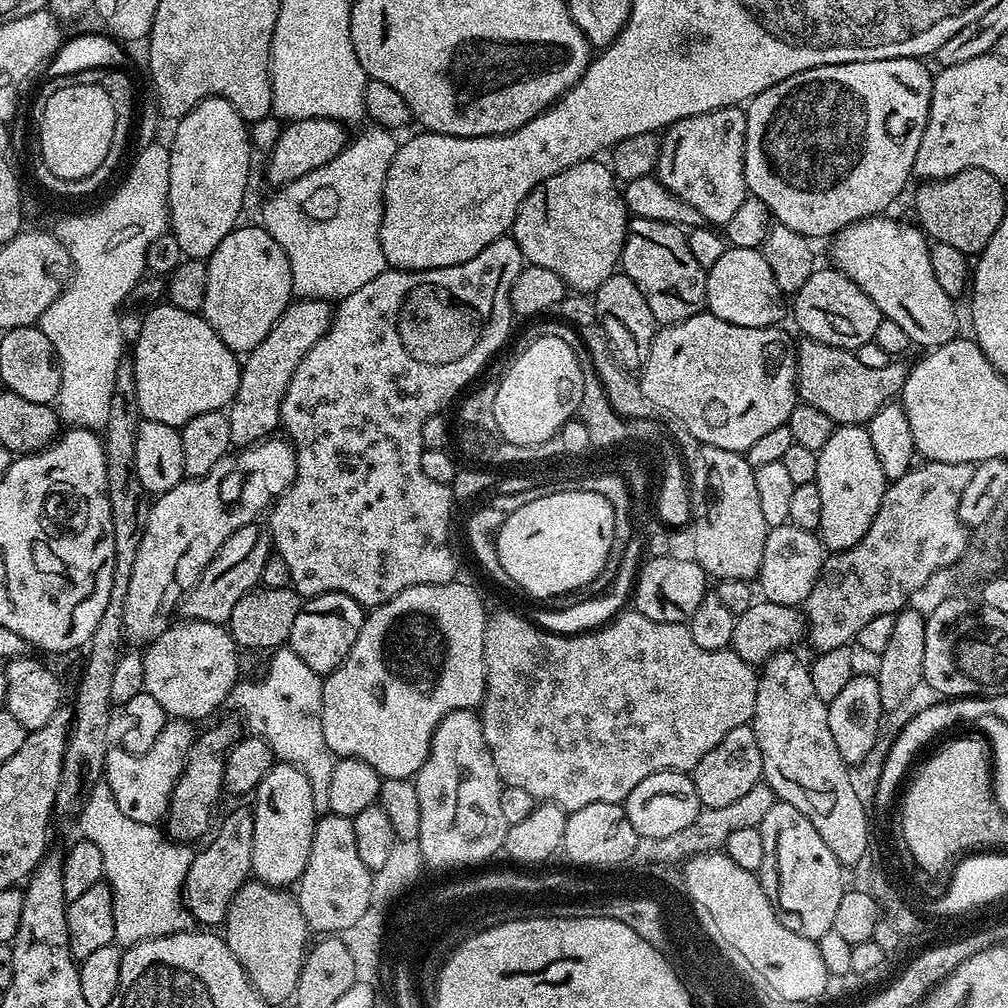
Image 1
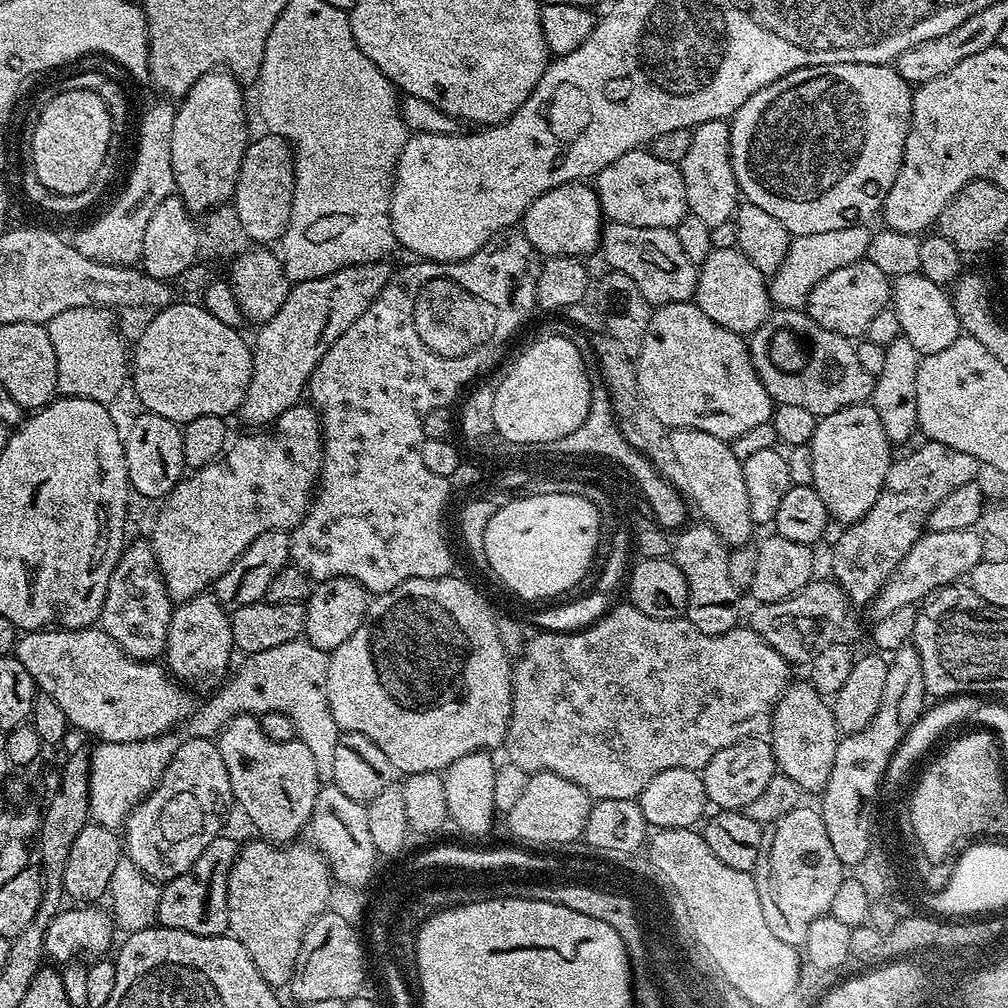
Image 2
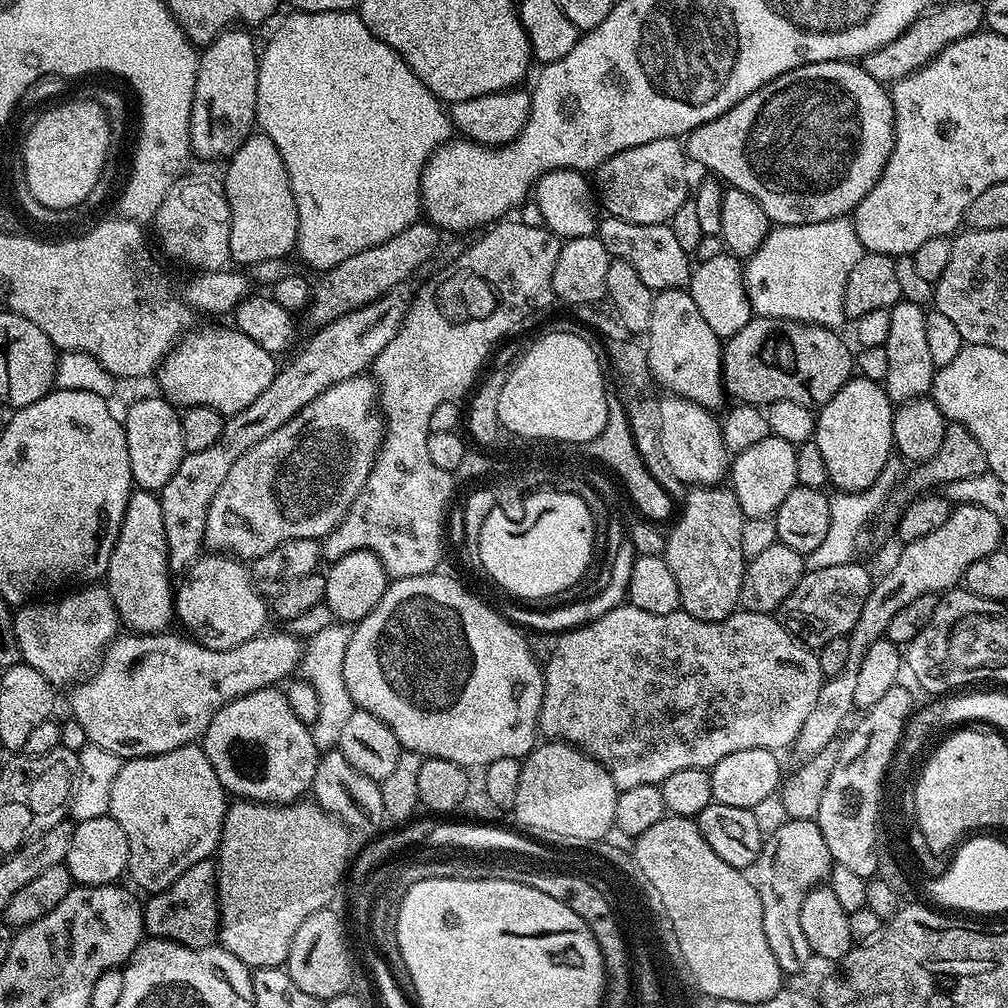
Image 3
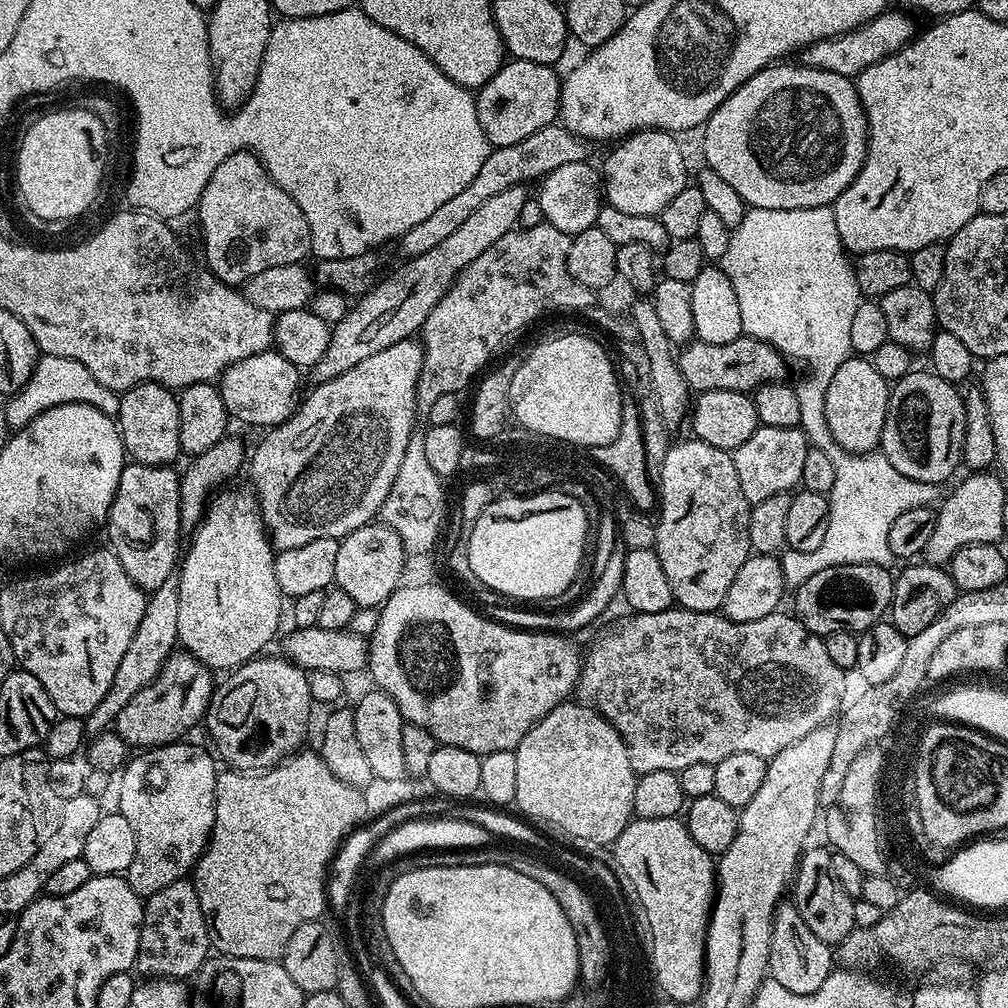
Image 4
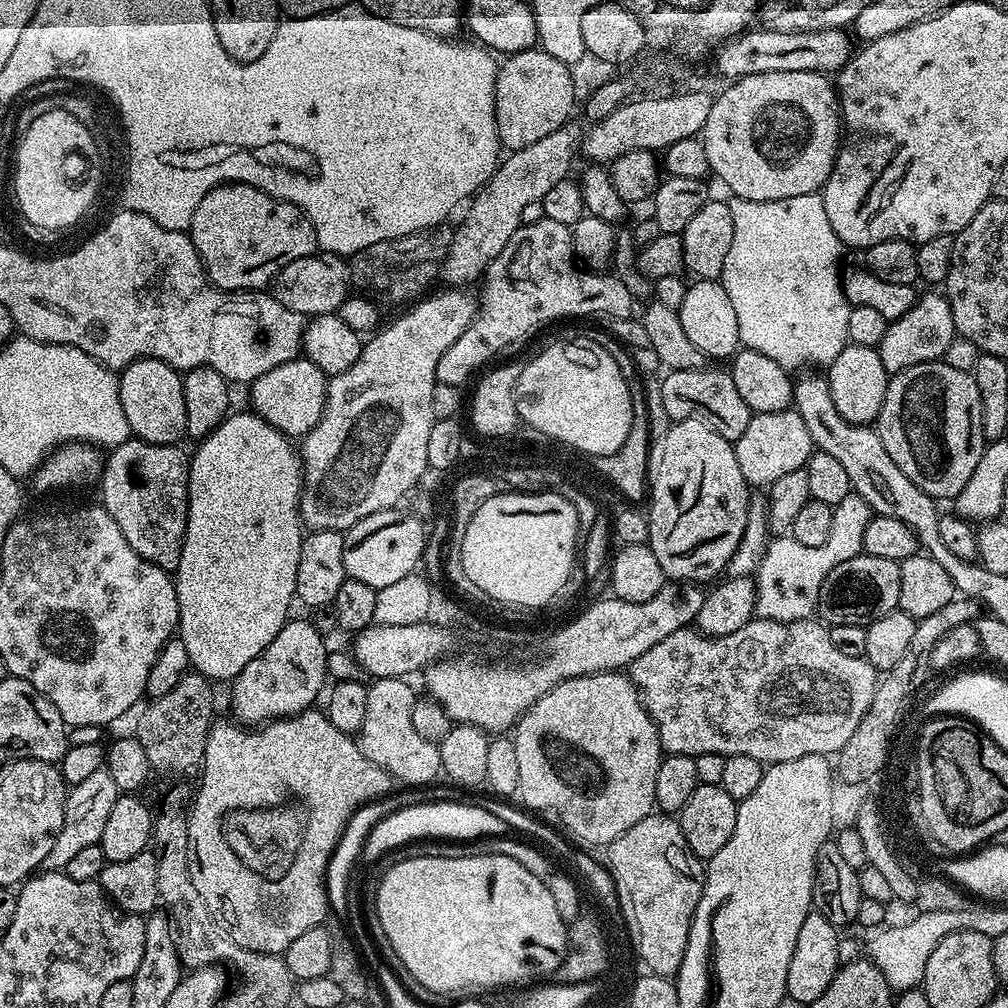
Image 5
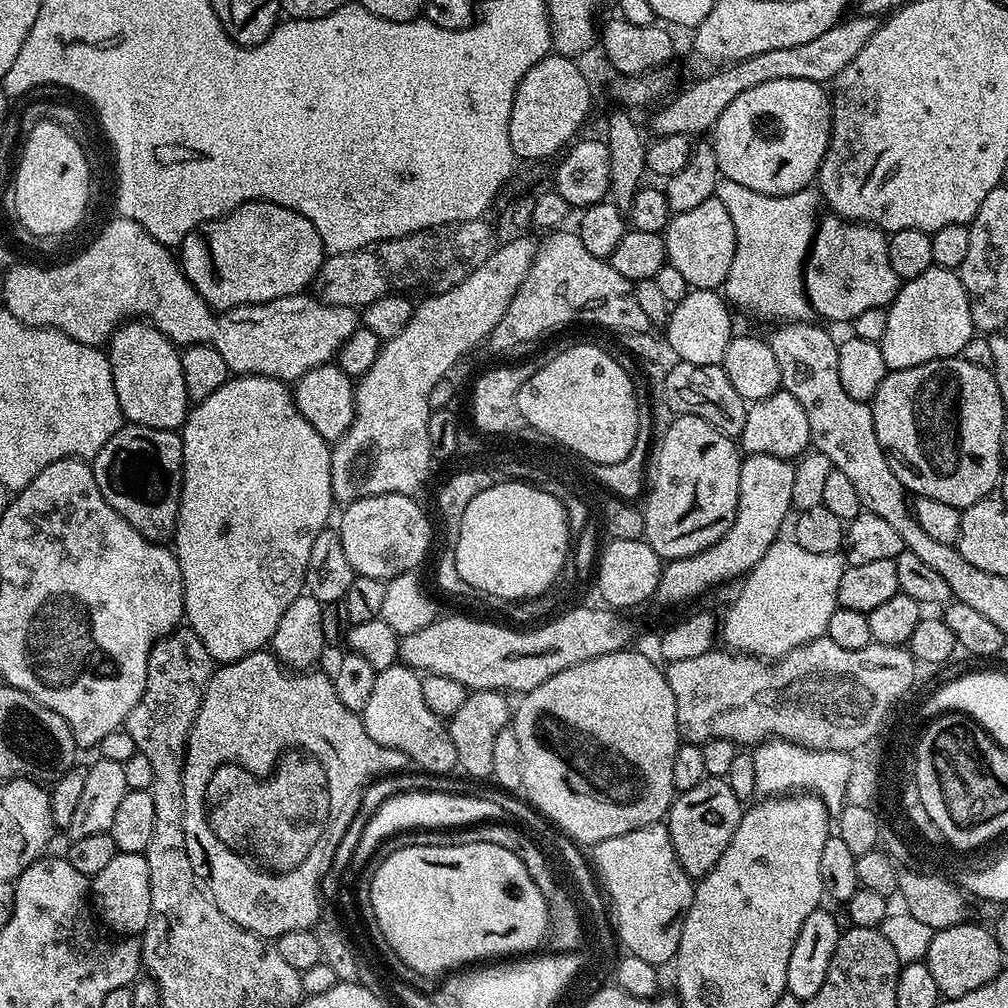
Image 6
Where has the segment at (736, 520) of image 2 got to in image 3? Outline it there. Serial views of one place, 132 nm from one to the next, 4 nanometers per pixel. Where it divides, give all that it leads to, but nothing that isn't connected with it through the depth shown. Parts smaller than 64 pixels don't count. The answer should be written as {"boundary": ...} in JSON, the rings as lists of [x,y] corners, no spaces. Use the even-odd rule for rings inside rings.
{"boundary":[[[675,394],[660,396],[662,410],[662,455],[666,458],[670,470],[674,470],[674,478],[678,478],[686,486],[716,486],[720,480],[729,475],[730,453],[724,444],[720,420],[709,409],[703,408],[698,402],[690,402]]]}

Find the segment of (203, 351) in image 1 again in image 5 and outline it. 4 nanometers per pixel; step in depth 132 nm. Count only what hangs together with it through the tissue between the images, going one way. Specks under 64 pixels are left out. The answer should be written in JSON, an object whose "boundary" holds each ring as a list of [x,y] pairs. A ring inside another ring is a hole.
{"boundary":[[[306,358],[282,362],[282,366],[274,366],[274,370],[252,381],[251,411],[270,422],[284,436],[302,438],[310,430],[314,430],[314,426],[318,426],[322,418],[326,406],[328,381],[329,377],[324,375],[324,371]]]}

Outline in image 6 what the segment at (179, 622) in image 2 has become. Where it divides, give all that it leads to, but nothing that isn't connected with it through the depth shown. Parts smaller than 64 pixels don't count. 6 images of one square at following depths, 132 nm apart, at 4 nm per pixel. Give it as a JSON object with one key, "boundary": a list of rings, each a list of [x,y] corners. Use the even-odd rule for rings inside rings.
{"boundary":[[[243,374],[237,375],[235,378],[229,378],[221,388],[214,390],[214,394],[210,394],[210,398],[199,401],[189,411],[188,419],[182,425],[182,439],[184,441],[184,485],[180,491],[180,509],[178,510],[178,522],[176,523],[174,551],[178,566],[182,570],[184,615],[186,617],[187,627],[192,628],[194,634],[198,634],[202,646],[206,646],[206,650],[212,655],[213,661],[220,664],[229,664],[238,658],[246,658],[251,652],[261,651],[265,646],[271,645],[272,636],[278,630],[278,622],[282,622],[282,614],[286,614],[286,606],[290,606],[290,602],[294,602],[294,598],[298,598],[305,591],[304,575],[306,574],[306,562],[310,559],[310,550],[314,546],[314,538],[318,538],[318,534],[329,527],[331,520],[328,519],[331,518],[332,507],[334,507],[332,498],[332,449],[329,441],[324,440],[322,434],[318,434],[318,430],[314,430],[314,426],[310,426],[310,422],[306,422],[306,418],[298,410],[293,393],[285,381],[275,380],[272,376],[246,376]]]}

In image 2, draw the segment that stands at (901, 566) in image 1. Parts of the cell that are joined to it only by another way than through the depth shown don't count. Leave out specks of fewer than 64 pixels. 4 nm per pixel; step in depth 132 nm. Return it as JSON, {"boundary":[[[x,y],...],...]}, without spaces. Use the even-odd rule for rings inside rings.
{"boundary":[[[937,440],[924,442],[921,448],[913,450],[909,456],[893,459],[892,465],[886,470],[886,482],[870,510],[858,522],[847,525],[844,532],[836,540],[832,548],[831,579],[839,584],[841,590],[848,595],[849,605],[871,605],[876,595],[886,586],[886,582],[898,570],[898,566],[910,554],[910,550],[918,543],[926,531],[928,515],[950,490],[958,490],[958,486],[966,486],[966,482],[976,480],[982,471],[980,461],[975,460],[970,454],[962,454],[962,450],[954,450]]]}

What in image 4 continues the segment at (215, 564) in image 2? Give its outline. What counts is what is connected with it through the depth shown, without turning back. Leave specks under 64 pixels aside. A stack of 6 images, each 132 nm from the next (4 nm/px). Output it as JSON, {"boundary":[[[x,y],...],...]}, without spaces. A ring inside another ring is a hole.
{"boundary":[[[413,338],[411,340],[403,340],[402,342],[394,342],[394,346],[390,346],[386,350],[382,350],[378,354],[370,354],[370,358],[365,358],[364,361],[358,362],[358,366],[354,366],[350,370],[346,370],[346,374],[338,374],[338,378],[330,378],[326,382],[316,384],[315,387],[313,387],[313,392],[310,393],[309,396],[307,393],[307,395],[299,401],[296,411],[292,413],[292,417],[289,420],[282,422],[281,424],[276,425],[275,428],[263,433],[264,441],[262,441],[261,444],[253,450],[253,452],[251,449],[250,463],[247,465],[246,472],[249,472],[249,474],[252,475],[252,484],[250,483],[250,488],[256,499],[260,501],[260,516],[264,520],[264,526],[268,533],[268,539],[272,541],[273,549],[290,550],[291,548],[297,548],[298,546],[306,546],[306,542],[314,542],[314,538],[334,538],[335,540],[340,540],[341,538],[350,535],[354,530],[358,530],[364,524],[371,524],[377,519],[380,507],[382,507],[386,502],[386,494],[390,494],[390,486],[394,486],[394,478],[398,474],[398,466],[402,466],[402,458],[406,454],[406,446],[410,442],[412,435],[417,431],[416,412],[418,413],[418,405],[416,402],[416,387],[418,386],[418,374],[422,374],[423,361],[424,346],[419,339]]]}

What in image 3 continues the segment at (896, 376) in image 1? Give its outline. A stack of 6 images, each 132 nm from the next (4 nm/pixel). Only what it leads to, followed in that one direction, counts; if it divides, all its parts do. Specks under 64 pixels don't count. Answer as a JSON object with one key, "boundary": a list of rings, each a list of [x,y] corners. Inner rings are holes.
{"boundary":[[[753,315],[750,322],[746,322],[746,326],[742,326],[742,330],[738,330],[738,334],[727,337],[723,341],[722,351],[720,353],[720,369],[722,370],[722,378],[724,379],[724,391],[729,397],[735,398],[737,401],[745,404],[754,404],[757,406],[767,406],[774,402],[782,402],[789,400],[790,402],[802,402],[802,406],[816,410],[826,402],[830,402],[830,398],[834,398],[834,394],[838,394],[838,390],[842,390],[842,386],[846,381],[852,379],[854,375],[854,352],[848,349],[846,341],[840,337],[839,331],[824,328],[821,324],[803,324],[801,320],[783,320],[782,318],[766,318],[765,316]]]}

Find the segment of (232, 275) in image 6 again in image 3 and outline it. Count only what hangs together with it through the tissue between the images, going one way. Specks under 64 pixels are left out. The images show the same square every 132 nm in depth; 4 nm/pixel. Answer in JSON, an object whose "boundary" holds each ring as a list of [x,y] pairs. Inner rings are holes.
{"boundary":[[[253,131],[227,164],[222,181],[229,202],[226,219],[231,259],[242,264],[240,266],[249,266],[266,259],[287,257],[296,247],[300,223],[298,206],[278,146],[274,146],[264,132]]]}

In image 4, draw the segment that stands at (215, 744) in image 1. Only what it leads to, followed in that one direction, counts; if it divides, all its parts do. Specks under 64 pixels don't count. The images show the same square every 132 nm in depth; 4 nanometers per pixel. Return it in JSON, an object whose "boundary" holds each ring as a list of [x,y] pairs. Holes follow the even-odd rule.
{"boundary":[[[188,743],[161,744],[158,748],[141,751],[129,759],[118,776],[118,811],[124,815],[126,822],[130,822],[136,843],[134,862],[128,867],[126,879],[129,886],[142,898],[162,890],[162,886],[170,886],[170,882],[185,879],[195,869],[196,862],[207,848],[212,833],[216,809],[217,761],[209,749],[208,753],[206,749]]]}

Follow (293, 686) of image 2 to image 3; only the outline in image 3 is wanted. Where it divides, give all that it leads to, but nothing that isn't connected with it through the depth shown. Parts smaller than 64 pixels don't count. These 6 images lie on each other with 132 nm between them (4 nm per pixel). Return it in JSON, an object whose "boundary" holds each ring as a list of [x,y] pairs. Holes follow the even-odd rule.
{"boundary":[[[334,622],[326,626],[326,630],[318,630],[318,634],[307,637],[306,647],[303,649],[299,671],[303,679],[314,686],[314,694],[318,694],[318,714],[311,721],[312,737],[317,749],[332,750],[339,745],[342,729],[350,719],[354,710],[350,690],[346,690],[346,678],[342,674],[342,666],[346,660],[346,646],[352,637],[352,628],[343,622]]]}

